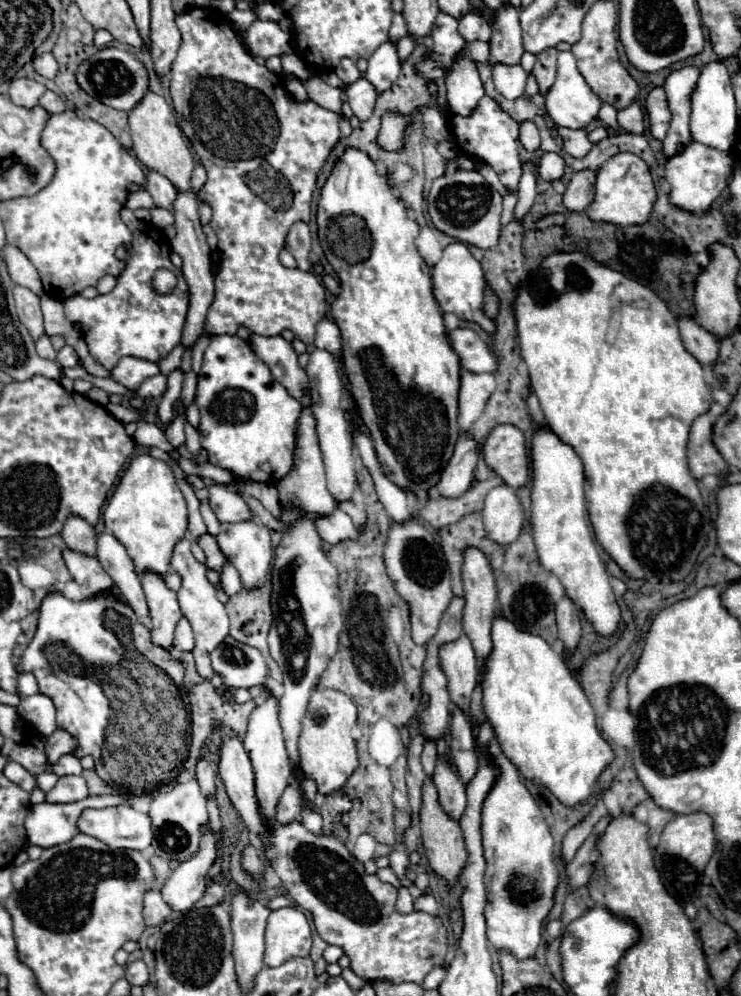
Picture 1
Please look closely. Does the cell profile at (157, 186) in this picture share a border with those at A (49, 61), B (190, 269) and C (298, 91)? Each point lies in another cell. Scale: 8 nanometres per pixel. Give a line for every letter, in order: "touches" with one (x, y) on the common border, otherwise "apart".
A: apart
B: touches (173, 201)
C: apart

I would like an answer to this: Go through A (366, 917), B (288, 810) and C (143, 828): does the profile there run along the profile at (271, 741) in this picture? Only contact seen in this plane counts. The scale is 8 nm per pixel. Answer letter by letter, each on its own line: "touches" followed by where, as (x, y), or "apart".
A: touches (254, 784)
B: touches (277, 801)
C: apart

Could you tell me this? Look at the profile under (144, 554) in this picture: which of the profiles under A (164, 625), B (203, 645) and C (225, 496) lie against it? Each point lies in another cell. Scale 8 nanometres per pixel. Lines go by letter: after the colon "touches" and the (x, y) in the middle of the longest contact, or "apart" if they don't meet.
A: touches (153, 571)
B: touches (172, 550)
C: apart

